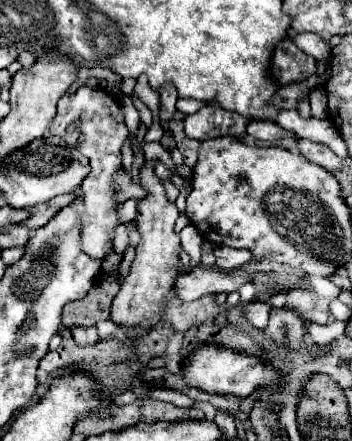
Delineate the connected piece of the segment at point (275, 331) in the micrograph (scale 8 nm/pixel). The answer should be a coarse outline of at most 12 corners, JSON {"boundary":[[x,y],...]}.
{"boundary":[[275,308],[263,330],[277,344],[303,342],[301,318]]}

